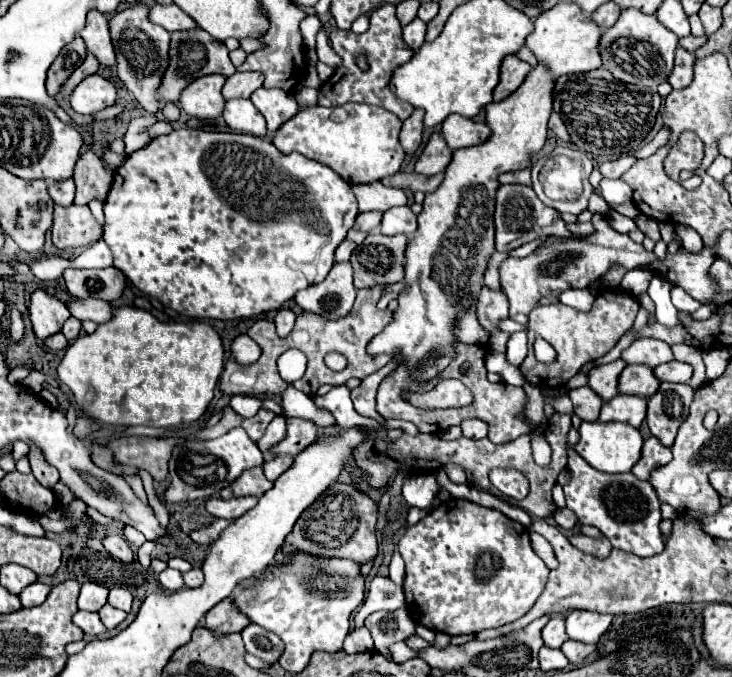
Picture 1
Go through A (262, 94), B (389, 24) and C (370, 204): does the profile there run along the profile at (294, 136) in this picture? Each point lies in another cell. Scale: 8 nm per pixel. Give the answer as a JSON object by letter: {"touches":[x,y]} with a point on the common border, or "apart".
{"A":{"touches":[285,121]},"B":{"touches":[364,103]},"C":{"touches":[365,183]}}

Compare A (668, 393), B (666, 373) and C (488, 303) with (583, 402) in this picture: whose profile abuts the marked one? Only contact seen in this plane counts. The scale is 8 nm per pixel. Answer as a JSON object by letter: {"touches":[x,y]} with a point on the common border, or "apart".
{"A":"apart","B":"apart","C":"apart"}

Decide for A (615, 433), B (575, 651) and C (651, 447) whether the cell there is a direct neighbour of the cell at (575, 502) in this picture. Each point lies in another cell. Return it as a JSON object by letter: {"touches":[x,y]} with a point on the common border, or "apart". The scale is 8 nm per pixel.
{"A":{"touches":[597,469]},"B":"apart","C":{"touches":[637,477]}}

